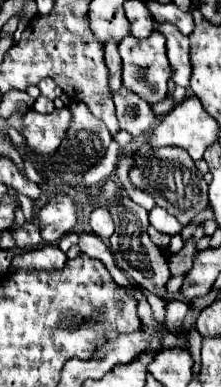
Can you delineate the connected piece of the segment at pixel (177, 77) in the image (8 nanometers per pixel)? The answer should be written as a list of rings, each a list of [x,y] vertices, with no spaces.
[[[154,21],[154,31],[162,33],[166,37],[166,49],[168,49],[168,59],[174,67],[174,75],[172,81],[176,85],[188,87],[190,85],[190,43],[188,37],[184,37],[174,25],[166,25],[166,23],[156,23]]]

